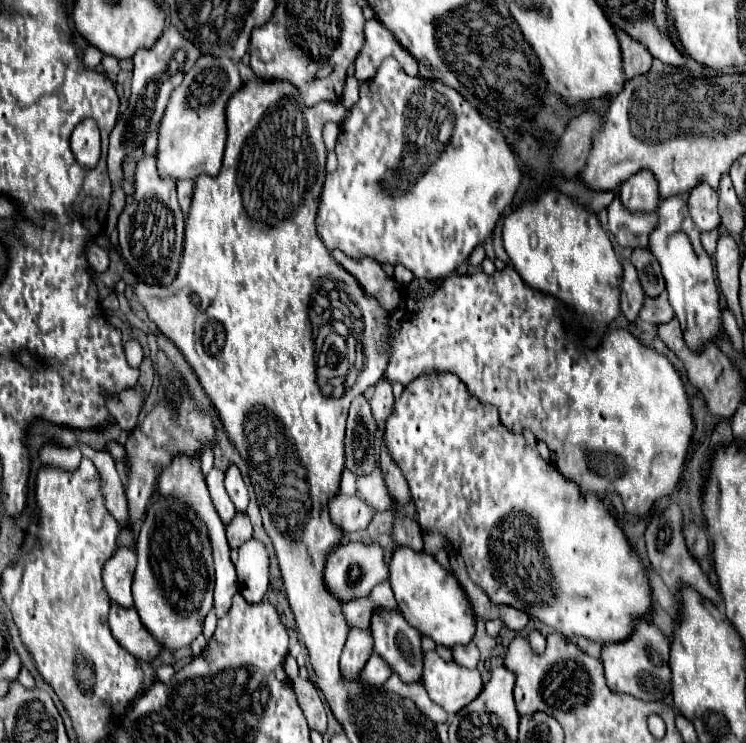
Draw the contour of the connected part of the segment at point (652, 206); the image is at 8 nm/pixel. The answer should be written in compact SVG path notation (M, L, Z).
M640 170L620 186L622 204L634 212L652 214L660 204L660 190L656 176L650 170Z

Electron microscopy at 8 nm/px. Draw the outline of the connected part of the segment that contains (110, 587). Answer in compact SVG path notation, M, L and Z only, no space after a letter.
M118 548L114 556L104 564L104 586L112 602L130 608L132 602L132 576L136 568L136 552L130 548Z

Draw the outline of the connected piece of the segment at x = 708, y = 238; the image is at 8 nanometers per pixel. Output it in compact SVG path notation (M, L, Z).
M712 230L712 232L702 232L702 246L704 246L704 250L706 250L710 256L714 256L718 236L720 236L720 232L718 232L718 230Z

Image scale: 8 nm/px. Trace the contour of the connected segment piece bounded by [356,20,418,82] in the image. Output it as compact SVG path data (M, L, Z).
M368 20L364 26L364 46L356 58L356 78L362 82L374 78L382 60L388 56L396 58L410 76L418 74L418 60L412 58L412 54L408 54L400 42L396 42L386 26L382 26L378 20Z

